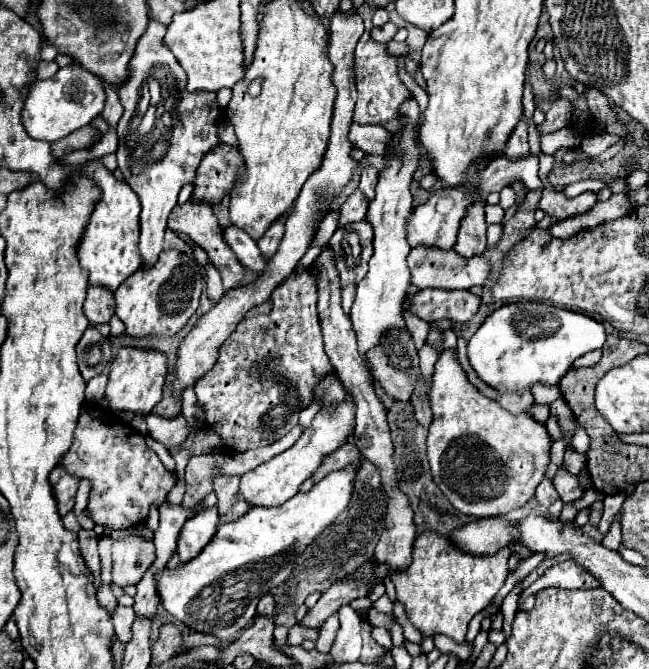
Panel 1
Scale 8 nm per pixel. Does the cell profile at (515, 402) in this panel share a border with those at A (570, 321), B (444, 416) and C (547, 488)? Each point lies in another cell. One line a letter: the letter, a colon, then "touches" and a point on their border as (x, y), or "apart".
A: touches (514, 391)
B: touches (509, 410)
C: apart

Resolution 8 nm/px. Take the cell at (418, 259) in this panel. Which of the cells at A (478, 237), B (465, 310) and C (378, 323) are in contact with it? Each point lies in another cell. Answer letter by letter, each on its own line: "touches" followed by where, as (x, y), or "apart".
A: touches (464, 256)
B: touches (444, 288)
C: touches (408, 267)

